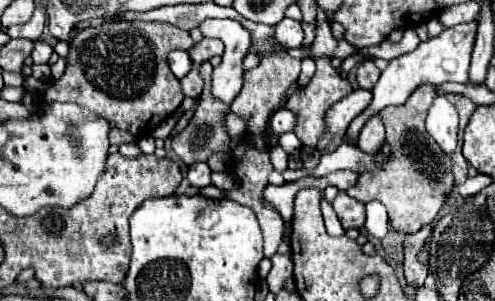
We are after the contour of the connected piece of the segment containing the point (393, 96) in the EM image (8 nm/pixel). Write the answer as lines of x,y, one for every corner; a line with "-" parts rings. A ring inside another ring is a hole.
476,21
456,25
456,27
444,29
438,37
426,43
420,43
414,51
392,59
372,89
371,104
349,125
346,132
349,143
357,141
362,127
371,116
379,113
388,105
404,105
416,87
428,85
428,83
440,85
444,81
468,83
468,67
470,67
470,53
474,47
474,37
476,37

